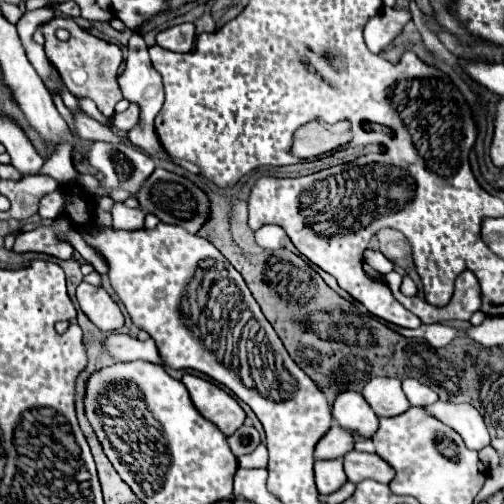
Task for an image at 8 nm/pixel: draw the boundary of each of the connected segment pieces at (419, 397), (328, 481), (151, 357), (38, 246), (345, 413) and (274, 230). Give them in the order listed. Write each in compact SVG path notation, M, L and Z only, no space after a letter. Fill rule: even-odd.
M403 378L403 392L411 406L431 406L439 400L439 396L417 378Z
M341 458L331 460L331 462L317 460L315 462L315 482L317 482L319 494L323 494L323 496L337 492L347 482Z
M111 332L105 338L105 352L115 360L147 360L147 362L161 362L155 342L149 338L147 342L139 342L127 334Z
M59 216L51 226L39 226L31 232L21 232L15 238L15 252L43 252L55 258L67 260L73 256L73 246L67 240L59 240L57 232L69 232L73 224L67 216Z
M341 392L333 402L333 418L341 428L363 438L373 438L379 428L379 418L359 392Z
M269 224L263 226L263 228L259 228L259 230L255 232L255 240L257 240L257 244L259 244L259 246L263 246L263 248L267 251L273 252L275 250L279 250L279 248L287 248L287 250L301 256L306 262L308 262L307 259L299 253L297 248L293 246L293 242L291 242L289 236L287 236L285 231L280 226Z

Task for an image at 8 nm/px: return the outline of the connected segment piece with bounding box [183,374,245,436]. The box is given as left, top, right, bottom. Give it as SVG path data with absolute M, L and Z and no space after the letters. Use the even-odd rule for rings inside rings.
M185 374L183 384L189 390L189 396L199 414L213 422L225 436L235 434L243 426L245 422L243 408L223 388L193 374Z

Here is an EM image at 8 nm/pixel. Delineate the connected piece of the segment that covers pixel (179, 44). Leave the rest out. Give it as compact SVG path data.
M177 24L171 28L165 28L157 34L157 44L161 44L167 50L173 52L189 52L195 44L195 34L193 34L193 24Z

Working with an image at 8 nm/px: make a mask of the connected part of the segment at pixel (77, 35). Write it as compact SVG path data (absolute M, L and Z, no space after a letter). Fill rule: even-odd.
M53 18L51 24L43 26L43 34L45 34L45 54L47 54L49 62L59 70L59 74L61 74L65 86L69 88L69 92L77 98L79 96L91 98L97 104L99 112L103 116L111 118L113 110L115 110L115 104L123 98L121 88L117 84L117 68L123 60L121 48L85 32L71 18ZM59 28L69 30L69 40L63 42L55 36L55 32Z

